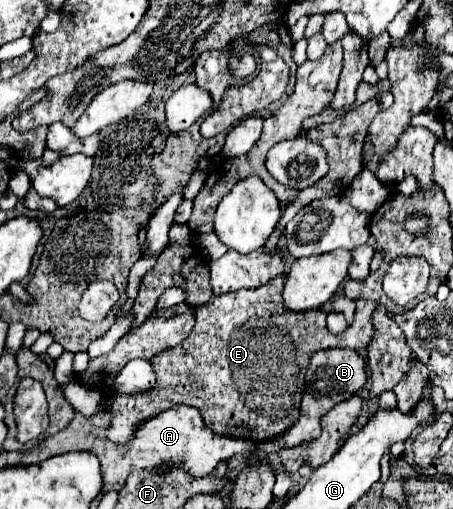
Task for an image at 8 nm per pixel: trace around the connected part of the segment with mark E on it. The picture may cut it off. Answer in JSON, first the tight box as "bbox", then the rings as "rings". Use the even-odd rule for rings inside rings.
{"bbox":[107,276,375,444],"rings":[[[277,276],[265,286],[259,286],[253,290],[237,290],[223,296],[213,296],[207,304],[199,306],[195,310],[197,322],[189,338],[179,346],[151,360],[153,370],[157,374],[155,390],[133,394],[133,396],[117,394],[111,398],[111,404],[107,406],[107,410],[111,412],[107,438],[115,444],[127,444],[133,440],[133,434],[137,432],[137,426],[141,426],[141,422],[147,422],[149,418],[161,414],[163,410],[175,404],[195,406],[201,412],[205,426],[209,426],[215,434],[245,438],[251,442],[265,442],[287,432],[299,418],[299,406],[301,406],[301,396],[305,388],[305,372],[313,352],[335,348],[335,346],[355,348],[355,350],[359,350],[361,346],[367,348],[373,336],[371,312],[375,308],[375,302],[357,298],[353,324],[345,332],[333,334],[327,330],[323,310],[291,312],[285,308],[281,292],[283,292],[283,278]]]}

